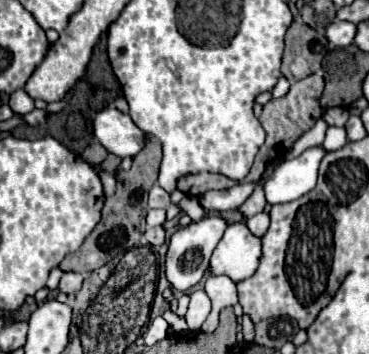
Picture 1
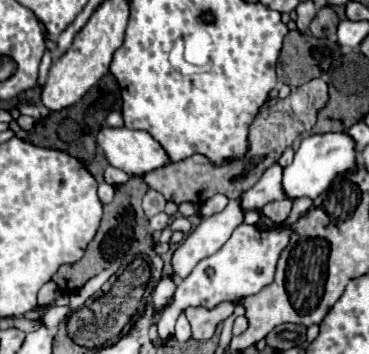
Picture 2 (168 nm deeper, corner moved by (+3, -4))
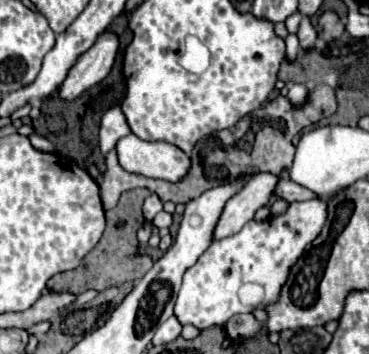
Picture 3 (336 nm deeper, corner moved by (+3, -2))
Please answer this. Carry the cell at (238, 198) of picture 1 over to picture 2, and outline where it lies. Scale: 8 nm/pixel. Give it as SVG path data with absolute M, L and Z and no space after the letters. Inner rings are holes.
M278 164L270 166L262 178L242 194L242 210L260 210L268 202L274 200L286 200L288 196L284 194L282 188L282 168Z

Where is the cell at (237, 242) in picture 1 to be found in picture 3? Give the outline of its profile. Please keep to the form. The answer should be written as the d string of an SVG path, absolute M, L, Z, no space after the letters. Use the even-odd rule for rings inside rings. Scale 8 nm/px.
M320 198L292 202L280 216L270 216L264 222L250 220L238 234L224 240L216 240L198 258L198 262L186 270L174 314L182 324L194 324L202 330L210 326L224 326L230 316L252 312L266 304L276 302L288 268L296 262L304 246L312 242L326 220L326 204Z

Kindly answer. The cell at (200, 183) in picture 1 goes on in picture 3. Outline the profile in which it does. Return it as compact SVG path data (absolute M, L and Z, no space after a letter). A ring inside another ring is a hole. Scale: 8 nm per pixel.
M316 84L314 88L310 88L306 102L298 108L294 108L294 104L286 96L278 96L272 102L268 102L266 106L244 116L234 128L220 130L220 132L214 132L214 134L202 138L192 148L192 166L190 166L188 174L182 180L178 180L176 184L124 172L116 160L116 150L112 150L110 154L106 154L106 172L104 172L104 182L100 184L102 206L104 206L104 210L114 208L116 200L120 198L120 194L124 190L132 190L138 186L144 186L150 192L158 194L162 202L172 200L174 204L178 204L178 202L192 200L194 196L216 186L218 182L234 182L234 178L244 178L244 176L252 178L260 172L270 172L270 174L278 176L284 168L290 168L290 164L294 160L292 138L304 126L316 124L318 120L322 120L334 112L336 112L336 98L334 98L334 90L328 84ZM222 170L226 174L222 178L218 178L218 172L222 172Z

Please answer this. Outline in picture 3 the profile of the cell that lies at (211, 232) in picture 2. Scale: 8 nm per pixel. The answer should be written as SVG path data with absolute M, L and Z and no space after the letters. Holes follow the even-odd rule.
M260 174L248 180L246 186L226 202L212 238L214 240L228 238L236 234L246 222L250 222L254 218L254 212L270 202L276 180L278 178L272 174Z

